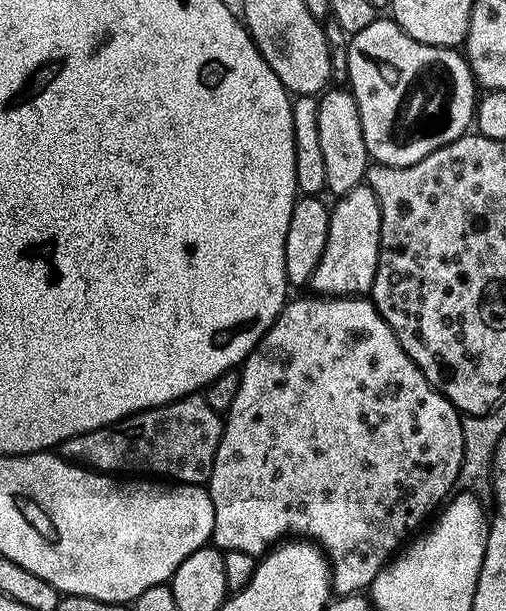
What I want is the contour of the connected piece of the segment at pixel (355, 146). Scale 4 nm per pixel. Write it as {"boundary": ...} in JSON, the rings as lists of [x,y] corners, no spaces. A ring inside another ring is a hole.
{"boundary":[[[329,88],[318,101],[318,140],[322,142],[322,163],[327,192],[339,195],[365,180],[370,164],[358,103],[347,88]]]}

